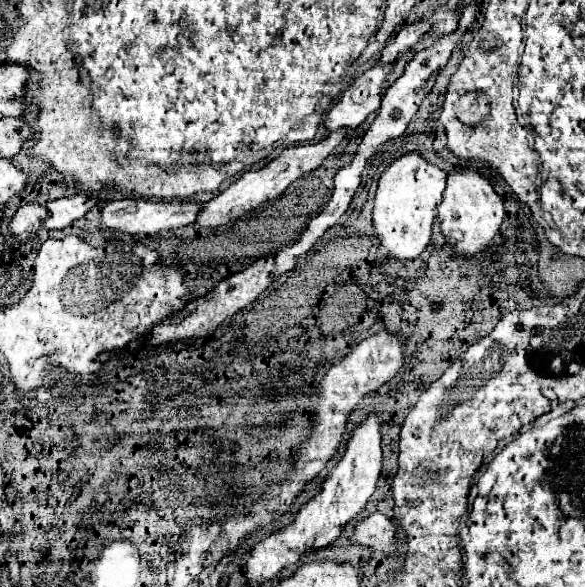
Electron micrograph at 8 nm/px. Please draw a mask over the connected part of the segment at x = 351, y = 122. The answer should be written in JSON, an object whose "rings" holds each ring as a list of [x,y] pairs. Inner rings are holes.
{"rings":[[[394,63],[376,65],[368,71],[364,71],[352,83],[352,87],[348,87],[344,91],[342,99],[328,113],[328,119],[326,119],[328,133],[332,133],[340,127],[356,129],[370,113],[374,113],[380,107],[382,85],[384,85],[388,73],[392,71],[392,67],[394,67]]]}

